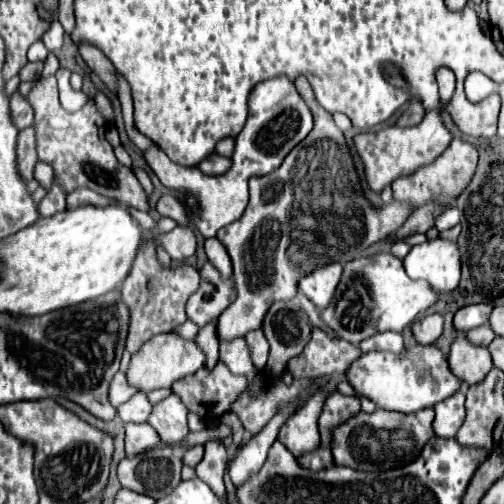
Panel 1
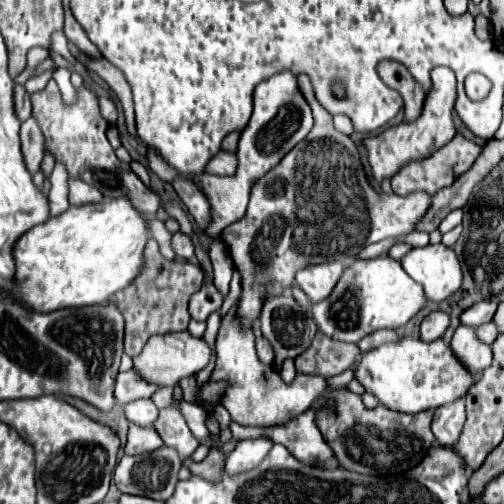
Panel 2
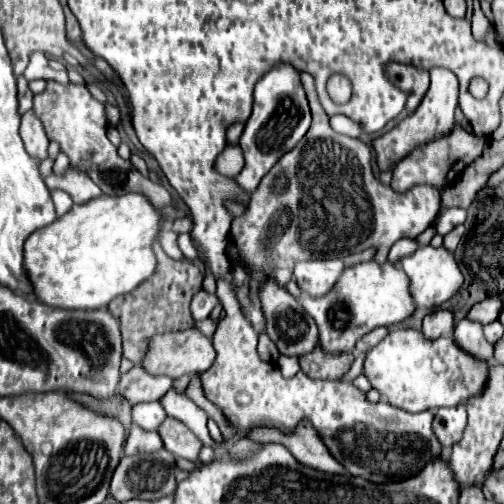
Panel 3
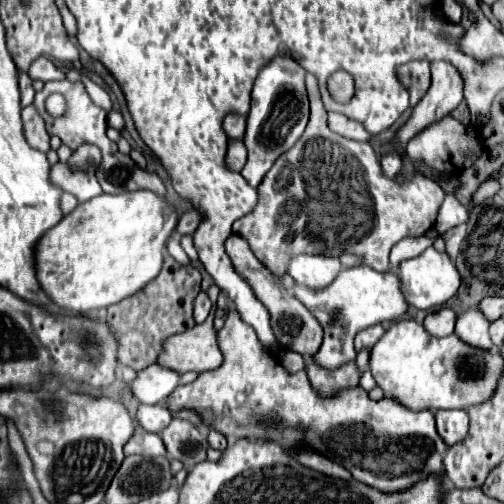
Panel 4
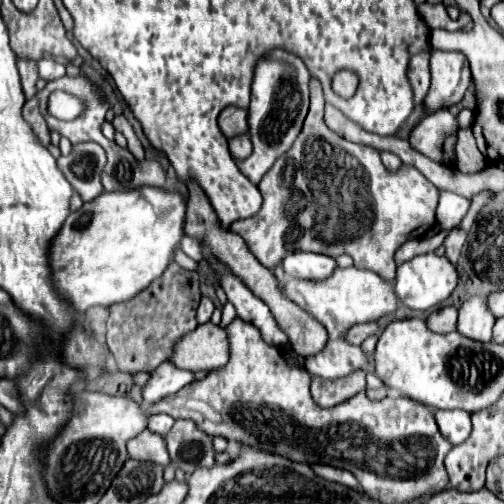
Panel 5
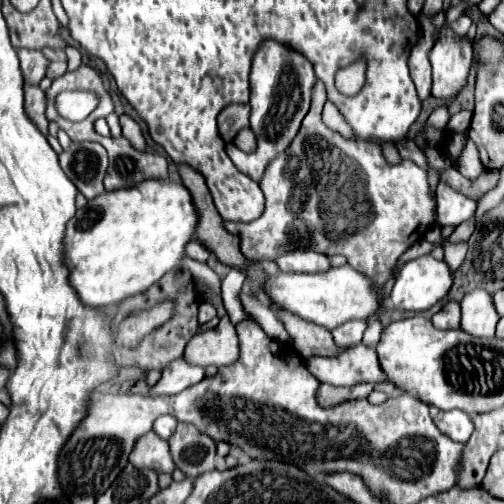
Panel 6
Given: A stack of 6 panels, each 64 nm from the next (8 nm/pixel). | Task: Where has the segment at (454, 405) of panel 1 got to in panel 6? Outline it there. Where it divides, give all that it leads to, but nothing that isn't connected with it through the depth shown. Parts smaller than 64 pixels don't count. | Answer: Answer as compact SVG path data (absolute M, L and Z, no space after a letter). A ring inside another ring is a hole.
M462 410L438 412L438 416L434 420L436 420L436 426L456 442L468 442L474 432L474 424L472 424L470 416Z

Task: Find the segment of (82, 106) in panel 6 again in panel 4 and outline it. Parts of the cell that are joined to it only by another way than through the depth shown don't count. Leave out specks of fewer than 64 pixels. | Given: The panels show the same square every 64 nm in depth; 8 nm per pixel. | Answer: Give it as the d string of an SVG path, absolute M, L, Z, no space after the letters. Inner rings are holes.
M52 94L52 96L48 96L48 100L46 100L46 110L52 114L52 116L62 116L64 112L66 112L66 108L68 108L68 104L64 102L66 98L62 96L62 94Z

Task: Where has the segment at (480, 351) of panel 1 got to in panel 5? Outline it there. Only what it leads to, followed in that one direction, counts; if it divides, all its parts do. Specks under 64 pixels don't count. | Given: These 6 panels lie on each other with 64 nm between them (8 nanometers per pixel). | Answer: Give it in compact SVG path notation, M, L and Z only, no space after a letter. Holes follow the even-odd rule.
M472 296L460 306L458 332L472 340L492 340L494 322L496 318L482 296Z

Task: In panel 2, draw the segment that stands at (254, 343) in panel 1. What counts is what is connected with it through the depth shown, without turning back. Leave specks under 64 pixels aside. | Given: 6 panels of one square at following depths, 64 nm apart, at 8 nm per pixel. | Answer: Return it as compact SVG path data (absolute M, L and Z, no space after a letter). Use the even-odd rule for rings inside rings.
M254 332L254 334L256 334L256 352L258 352L260 360L262 360L264 364L272 364L272 360L274 360L274 350L272 350L270 342L264 338L262 332Z

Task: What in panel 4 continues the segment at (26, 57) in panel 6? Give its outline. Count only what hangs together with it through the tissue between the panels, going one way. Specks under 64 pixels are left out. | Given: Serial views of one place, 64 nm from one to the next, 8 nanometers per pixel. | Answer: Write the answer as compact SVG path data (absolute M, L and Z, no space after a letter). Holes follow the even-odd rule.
M20 70L20 76L18 76L18 80L20 80L22 106L28 106L28 104L32 104L32 100L34 100L34 88L32 88L32 78L28 76L28 72L26 72L26 70Z

